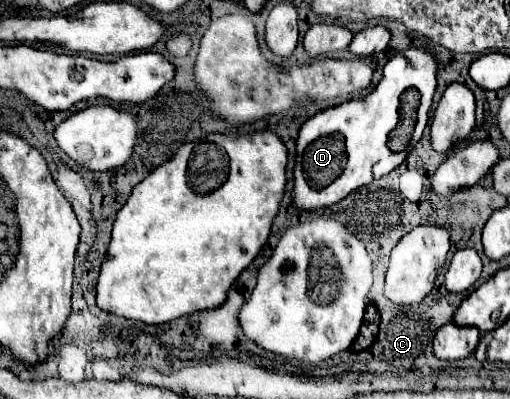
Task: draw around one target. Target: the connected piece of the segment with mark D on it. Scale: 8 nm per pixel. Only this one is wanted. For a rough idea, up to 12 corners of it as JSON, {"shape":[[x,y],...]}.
{"shape":[[408,48],[374,92],[322,110],[296,138],[298,212],[344,200],[408,152],[392,152],[400,96],[428,118],[436,60]]}

